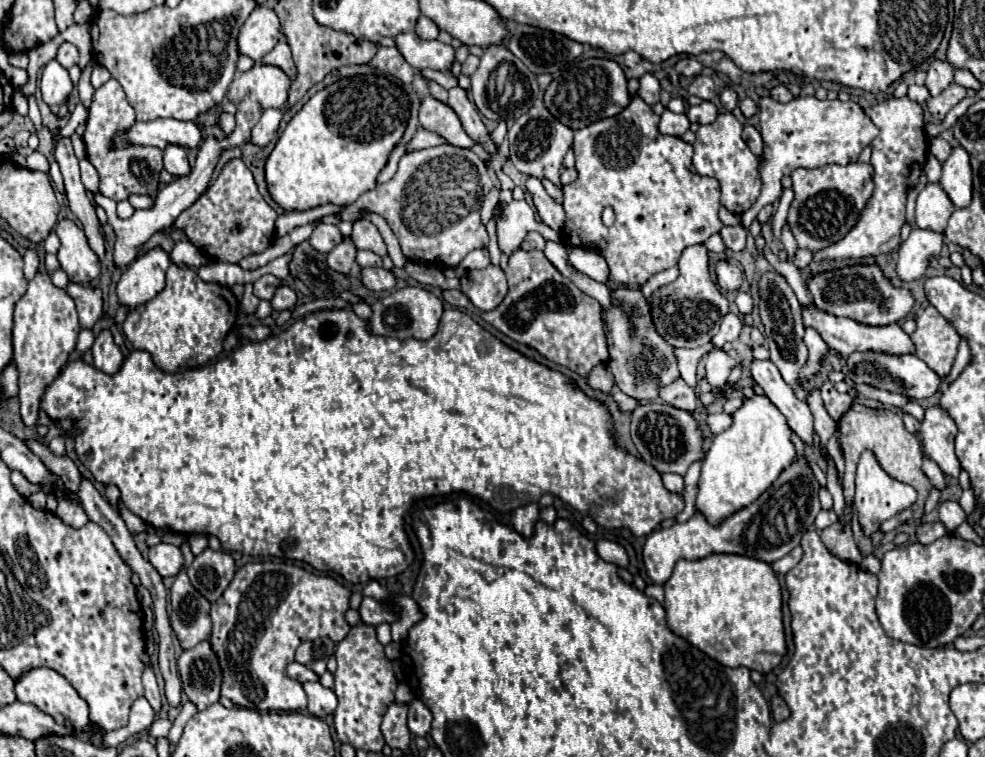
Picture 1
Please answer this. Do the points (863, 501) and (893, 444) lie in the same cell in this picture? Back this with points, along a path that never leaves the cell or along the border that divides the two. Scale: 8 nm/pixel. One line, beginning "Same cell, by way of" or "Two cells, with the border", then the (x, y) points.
Two cells, with the border (862, 454), (863, 451), (871, 450), (880, 466), (892, 478), (909, 484), (917, 492), (916, 503), (907, 510), (883, 522), (880, 526), (880, 531)

